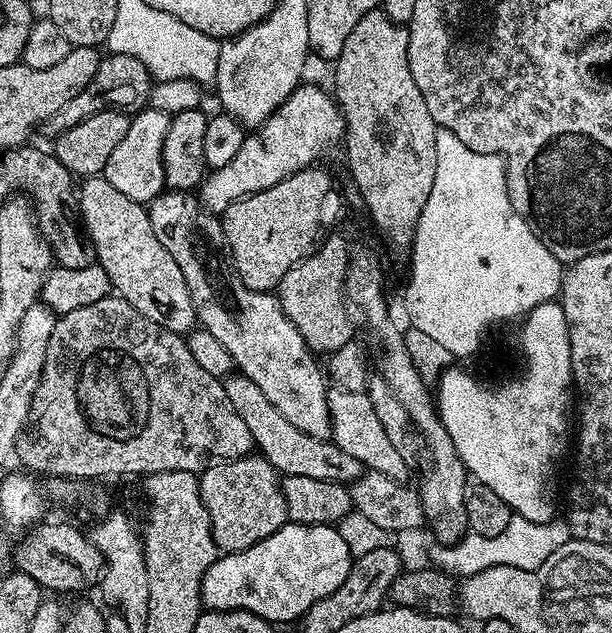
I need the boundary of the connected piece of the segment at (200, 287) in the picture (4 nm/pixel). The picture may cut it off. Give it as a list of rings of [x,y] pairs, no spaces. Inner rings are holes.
[[[170,189],[151,200],[147,216],[153,233],[157,233],[157,241],[169,249],[169,257],[181,268],[189,285],[196,320],[221,341],[236,368],[301,433],[327,439],[331,435],[331,411],[327,408],[329,387],[324,372],[320,364],[319,367],[315,364],[316,356],[305,345],[301,333],[297,333],[293,321],[285,317],[278,298],[266,291],[249,289],[239,280],[239,274],[225,254],[227,238],[220,216],[208,211],[194,194]]]

